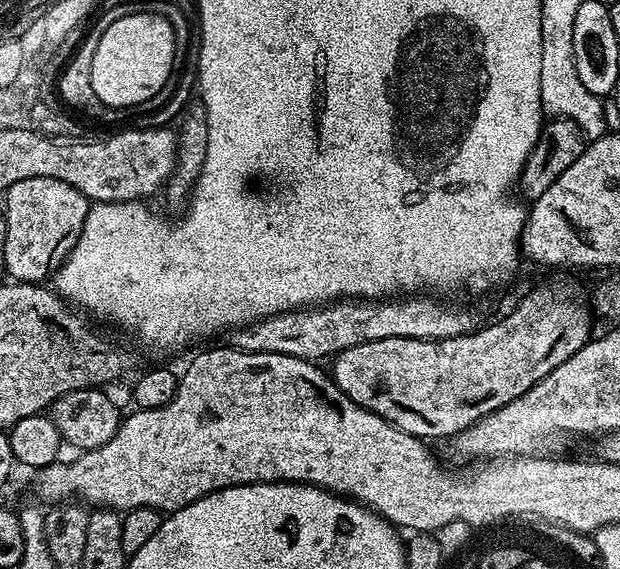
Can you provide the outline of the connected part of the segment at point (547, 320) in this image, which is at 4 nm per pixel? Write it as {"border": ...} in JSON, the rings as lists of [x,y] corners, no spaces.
{"border":[[[552,281],[532,289],[512,310],[508,317],[493,325],[477,328],[457,337],[437,341],[395,337],[367,341],[337,353],[331,362],[330,376],[337,387],[354,403],[366,411],[386,419],[394,427],[421,439],[428,437],[455,438],[486,415],[506,407],[534,387],[554,367],[566,363],[593,336],[593,314],[580,301],[572,298],[572,289],[564,281]]]}

